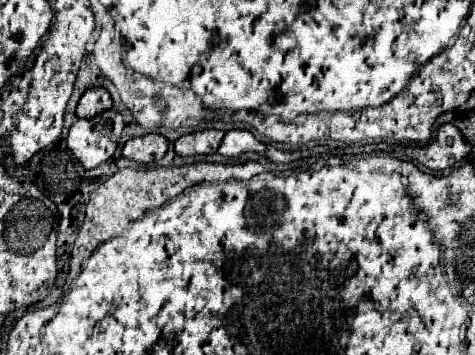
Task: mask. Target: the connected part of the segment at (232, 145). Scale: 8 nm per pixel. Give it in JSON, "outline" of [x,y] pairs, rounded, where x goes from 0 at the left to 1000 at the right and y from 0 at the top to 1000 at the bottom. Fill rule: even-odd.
{"outline":[[[486,366],[469,389],[461,434],[478,439],[478,445],[503,445],[512,428],[558,434],[558,423],[562,423],[562,411],[554,400],[541,400],[528,372],[520,372],[520,366]]]}

